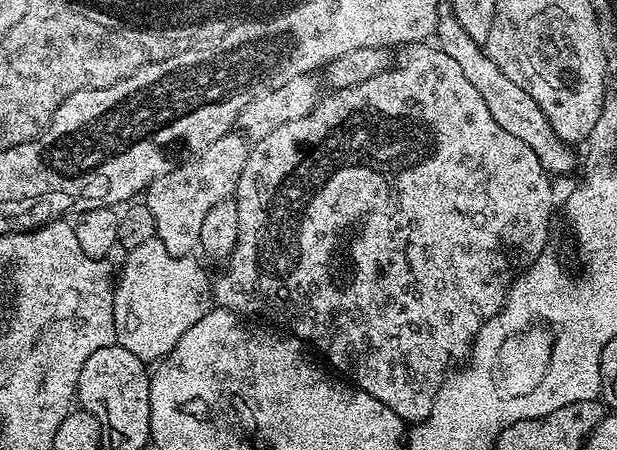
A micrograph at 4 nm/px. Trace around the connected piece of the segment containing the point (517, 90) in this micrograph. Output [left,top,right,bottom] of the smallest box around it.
[434,16,548,147]

